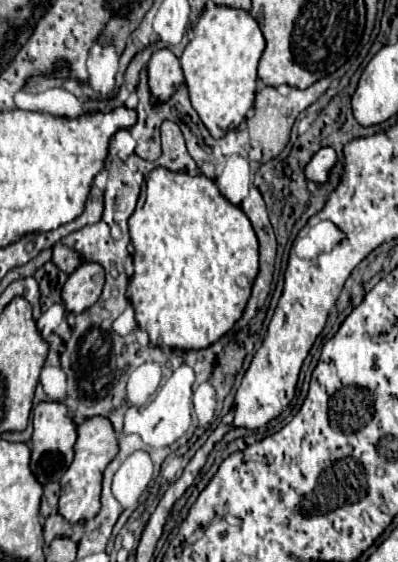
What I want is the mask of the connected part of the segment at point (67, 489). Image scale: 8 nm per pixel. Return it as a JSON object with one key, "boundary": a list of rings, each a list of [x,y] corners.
{"boundary":[[[89,418],[81,426],[77,426],[77,442],[73,446],[73,462],[59,480],[61,492],[59,492],[59,514],[71,524],[85,522],[93,516],[97,516],[99,510],[99,498],[101,498],[101,474],[105,466],[115,458],[117,454],[117,436],[113,426],[105,422],[105,418]]]}

